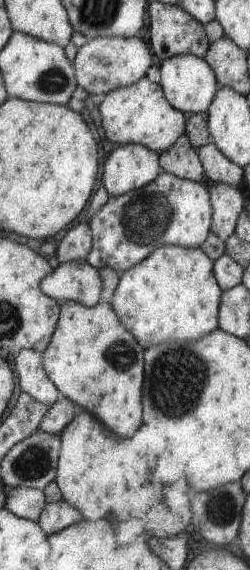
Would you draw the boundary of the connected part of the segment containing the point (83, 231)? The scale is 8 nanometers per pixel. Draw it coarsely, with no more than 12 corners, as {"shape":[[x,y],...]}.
{"shape":[[78,223],[56,249],[60,263],[85,259],[91,230]]}

